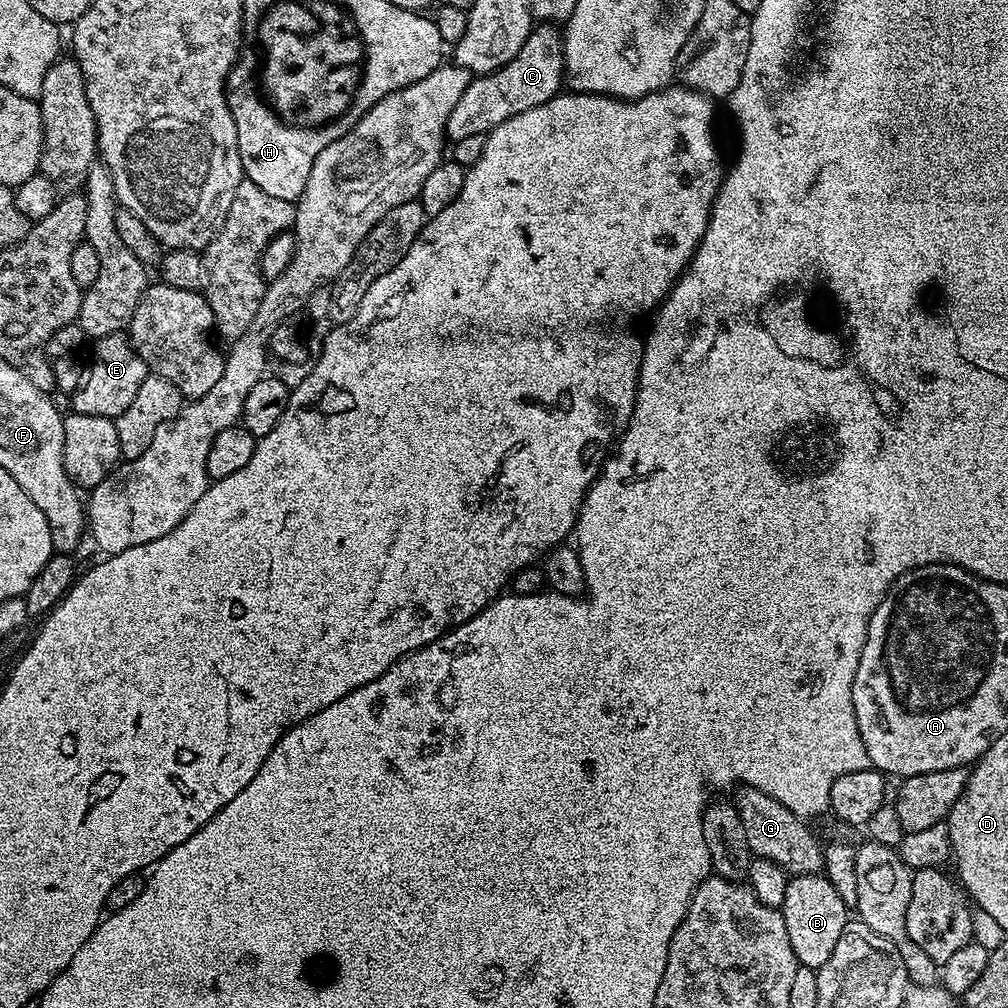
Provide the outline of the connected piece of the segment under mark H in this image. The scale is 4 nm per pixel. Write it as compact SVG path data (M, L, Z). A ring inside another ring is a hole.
M241 51L240 59L237 60L235 66L232 68L231 74L228 75L228 82L226 85L227 89L232 92L234 92L234 90L240 90L240 89L242 90L245 89L245 91L250 92L246 96L246 100L248 102L248 112L244 113L243 116L242 114L241 116L236 116L234 120L234 126L238 130L238 154L242 158L242 166L244 167L244 174L247 180L249 180L250 182L254 182L254 186L262 186L262 190L266 190L266 194L274 194L274 198L282 198L283 200L286 200L286 194L288 194L288 182L306 182L306 178L310 178L310 170L314 166L314 158L318 158L318 154L320 153L320 151L323 150L325 146L328 145L329 141L336 139L338 132L337 129L334 130L332 128L326 128L322 132L314 132L308 126L304 127L303 129L299 128L299 126L296 125L296 122L290 122L294 124L284 124L283 118L285 119L285 117L281 115L279 111L277 111L278 113L271 112L270 109L265 108L261 96L258 93L256 93L256 91L258 91L259 88L263 89L265 87L266 76L260 76L260 74L254 74L254 76L252 76L252 80L248 82L248 74L250 74L250 68L252 68L252 64L254 64L254 60L252 60L252 56L247 56L247 54Z

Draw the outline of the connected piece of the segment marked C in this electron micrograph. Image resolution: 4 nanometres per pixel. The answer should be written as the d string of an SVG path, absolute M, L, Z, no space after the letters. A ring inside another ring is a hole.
M552 22L537 23L526 38L522 50L518 50L518 54L514 54L506 66L477 75L468 83L454 110L450 110L450 118L446 122L449 141L492 132L502 122L514 118L514 114L542 106L542 102L558 95L565 83L564 42L556 28L557 25Z

